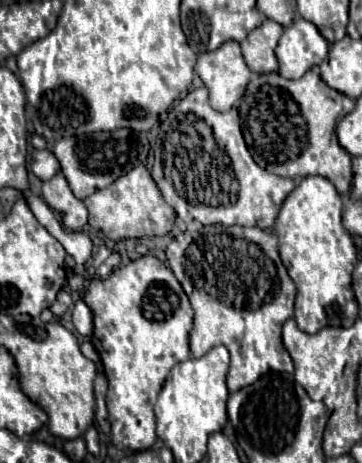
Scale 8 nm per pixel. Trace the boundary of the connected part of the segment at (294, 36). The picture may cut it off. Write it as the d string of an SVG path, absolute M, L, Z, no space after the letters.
M296 17L294 23L284 29L274 53L280 65L278 73L286 79L298 79L326 59L328 43L312 23Z

